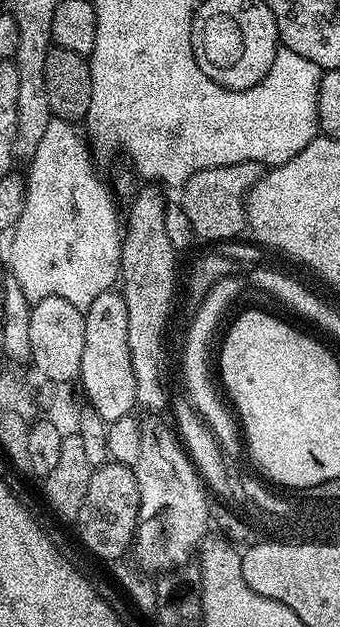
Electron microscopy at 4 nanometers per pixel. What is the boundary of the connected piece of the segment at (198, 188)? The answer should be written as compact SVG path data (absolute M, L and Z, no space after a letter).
M255 161L233 163L225 167L209 167L205 171L197 171L197 175L193 175L193 179L189 179L181 186L181 193L183 193L181 204L185 215L189 217L194 236L199 241L200 239L203 241L227 241L230 237L237 236L242 229L246 230L248 228L247 196L251 194L251 188L258 184L264 175L264 166Z

